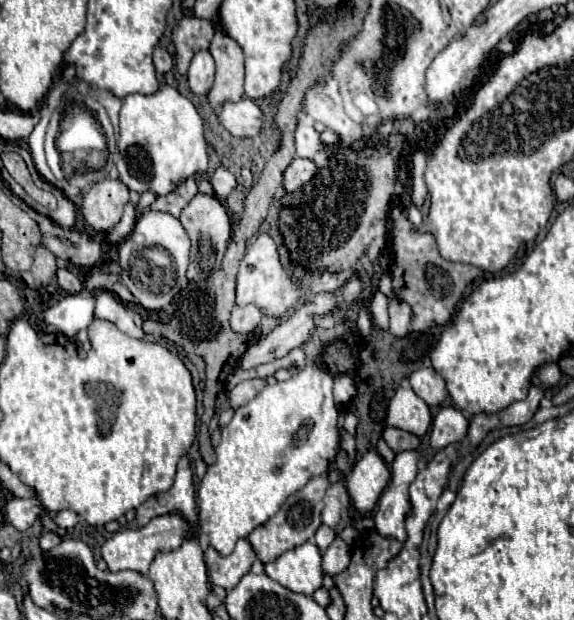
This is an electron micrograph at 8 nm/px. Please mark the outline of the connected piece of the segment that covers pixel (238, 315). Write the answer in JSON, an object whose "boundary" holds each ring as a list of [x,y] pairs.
{"boundary":[[[252,304],[240,308],[240,306],[234,306],[232,310],[232,318],[230,318],[230,326],[236,334],[252,334],[256,330],[256,326],[260,324],[260,310],[258,308],[252,308]]]}

